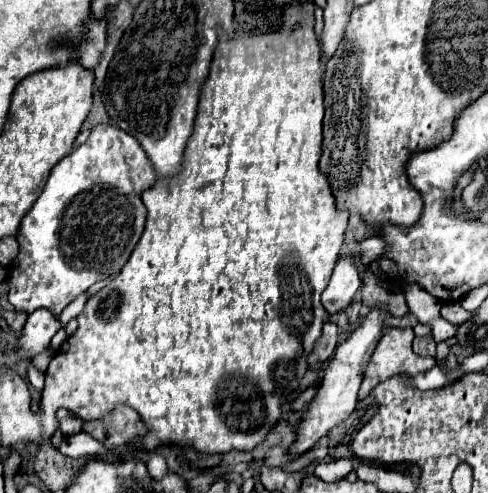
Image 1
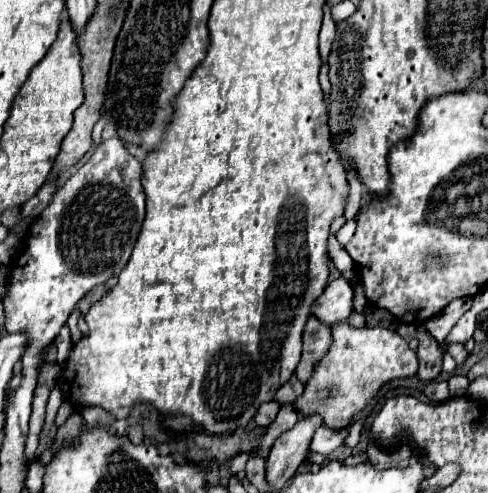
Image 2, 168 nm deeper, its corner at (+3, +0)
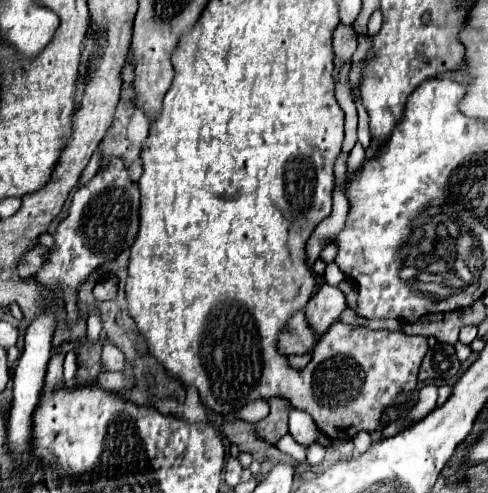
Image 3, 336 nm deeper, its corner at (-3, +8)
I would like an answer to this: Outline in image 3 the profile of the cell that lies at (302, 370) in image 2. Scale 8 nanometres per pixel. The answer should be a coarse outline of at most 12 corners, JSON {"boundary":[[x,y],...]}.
{"boundary":[[296,312],[280,336],[284,354],[312,352],[318,336],[304,312]]}

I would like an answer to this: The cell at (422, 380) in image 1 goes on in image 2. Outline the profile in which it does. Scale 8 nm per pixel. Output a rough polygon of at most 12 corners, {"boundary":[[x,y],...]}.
{"boundary":[[320,426],[310,442],[306,460],[342,446],[346,430],[330,432]]}

